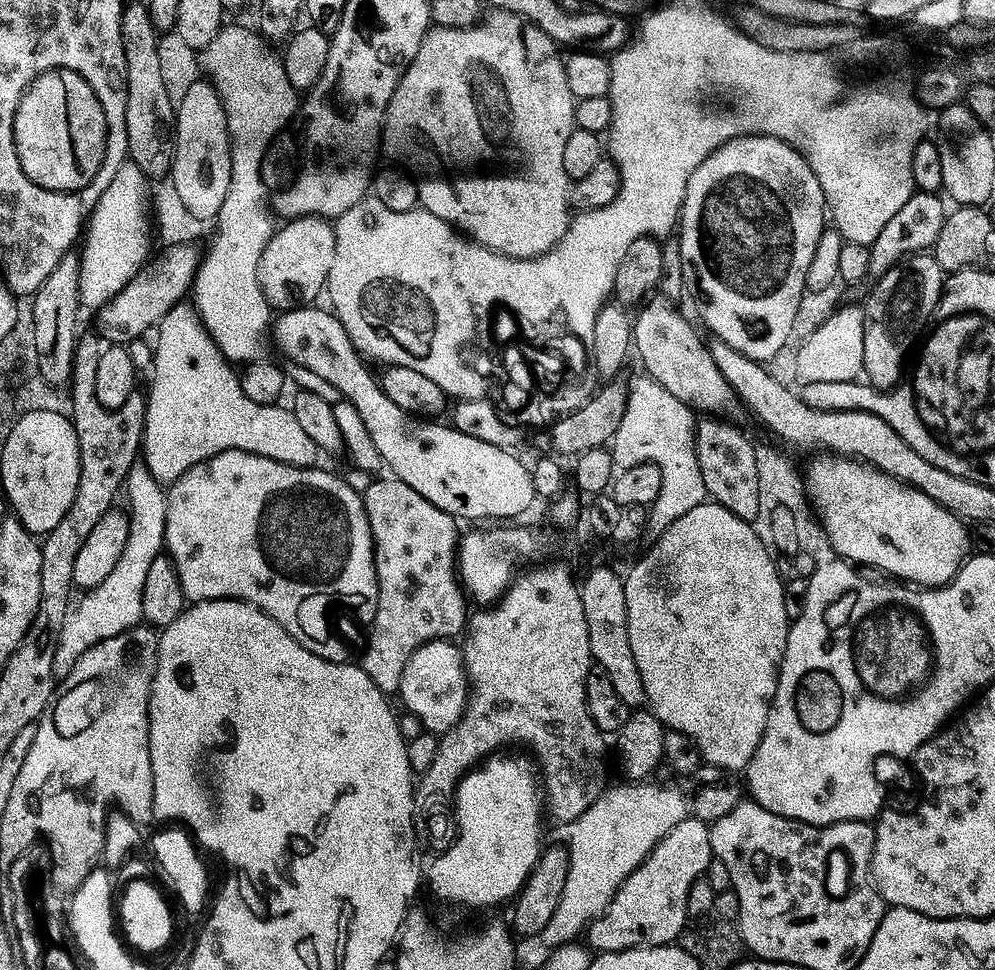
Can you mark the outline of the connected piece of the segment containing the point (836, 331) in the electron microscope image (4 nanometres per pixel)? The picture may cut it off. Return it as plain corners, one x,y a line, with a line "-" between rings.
859,307
844,308
836,312
821,328
816,328
808,336
808,341
800,348
796,360
800,363
800,376
804,384
843,384
850,382
856,375
864,372
864,314

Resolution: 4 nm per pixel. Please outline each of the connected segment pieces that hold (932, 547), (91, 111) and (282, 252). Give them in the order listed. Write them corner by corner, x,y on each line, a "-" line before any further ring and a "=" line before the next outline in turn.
820,454
817,457
808,468
806,496
811,506
813,504
816,507
824,523
824,532
828,535
828,544
839,559
856,566
873,564
878,571
888,575
885,577
923,589
942,588
960,573
973,549
972,540
968,537
969,525
959,516
917,488
903,484
901,480
895,480
893,476
861,461
837,458
832,454
=
64,69
41,73
20,102
13,131
22,170
40,189
76,193
95,183
108,149
108,116
96,91
81,75
=
303,216
300,220
290,220
283,225
285,228
273,235
266,246
260,263
260,285
266,294
268,303
276,310
291,310
312,306
319,296
325,295
328,287
328,275
334,266
336,257
336,229
329,221
315,216

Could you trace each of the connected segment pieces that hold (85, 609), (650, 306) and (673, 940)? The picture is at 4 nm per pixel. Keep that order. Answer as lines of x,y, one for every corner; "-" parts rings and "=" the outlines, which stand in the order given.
147,467
133,468
126,481
126,496
132,503
130,511
130,542
126,542
126,554
122,554
118,566
110,573
110,578
102,586
91,589
84,601
77,603
69,611
64,627
64,636
56,647
54,674
63,682
72,673
76,663
94,646
110,638
129,632
142,620
142,590
146,590
146,570
165,551
166,518
168,517
168,492
165,485
153,478
=
663,298
654,299
649,299
639,309
640,317
637,315
634,320
634,352
637,357
640,355
640,360
644,363
643,371
653,380
658,381
663,388
670,390
670,394
674,394
678,402
687,404
697,413
722,414
718,412
728,412
732,407
737,406
737,394
730,386
730,382
722,378
722,370
718,370
718,366
715,365
712,351
706,340
704,344
703,338
692,329
691,322
682,313
676,312
677,307
673,303
=
689,818
674,826
648,855
644,865
624,881
604,915
590,925
586,933
587,947
593,953
603,954
675,945
689,927
690,890
694,890
694,882
707,877
713,859
709,825
703,820

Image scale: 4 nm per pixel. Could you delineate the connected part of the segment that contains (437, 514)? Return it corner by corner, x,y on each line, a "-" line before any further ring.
395,478
387,479
374,481
362,492
376,547
378,574
378,610
370,629
372,637
368,640
362,667
374,686
392,698
399,693
402,674
416,651
435,640
452,640
456,635
459,637
467,629
470,600
458,575
458,545
462,531
456,517
446,514
446,510
438,510
434,502
426,502
426,498
422,498
414,486
406,486
406,482

